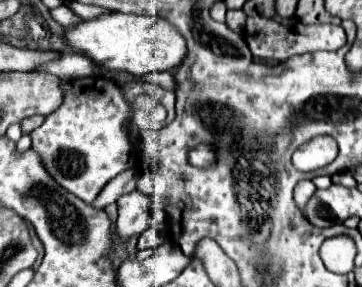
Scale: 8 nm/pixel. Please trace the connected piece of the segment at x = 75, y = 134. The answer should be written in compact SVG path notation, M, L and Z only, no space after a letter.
M83 77L78 80L66 80L64 82L64 100L60 108L56 108L52 114L46 116L44 124L36 128L30 138L32 138L32 150L42 158L42 164L46 172L68 192L78 196L80 200L92 204L100 190L120 172L132 168L136 164L136 150L128 140L126 124L134 116L134 106L126 100L124 92L120 86L108 78Z

